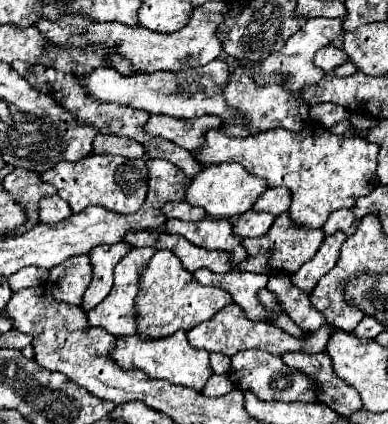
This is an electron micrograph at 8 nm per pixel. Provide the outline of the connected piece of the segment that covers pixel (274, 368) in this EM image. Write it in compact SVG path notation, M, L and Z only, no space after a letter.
M240 351L232 357L228 379L234 383L236 389L252 391L260 401L286 401L286 403L310 403L314 401L314 385L302 377L302 373L294 373L288 369L280 357L274 357L266 351Z

